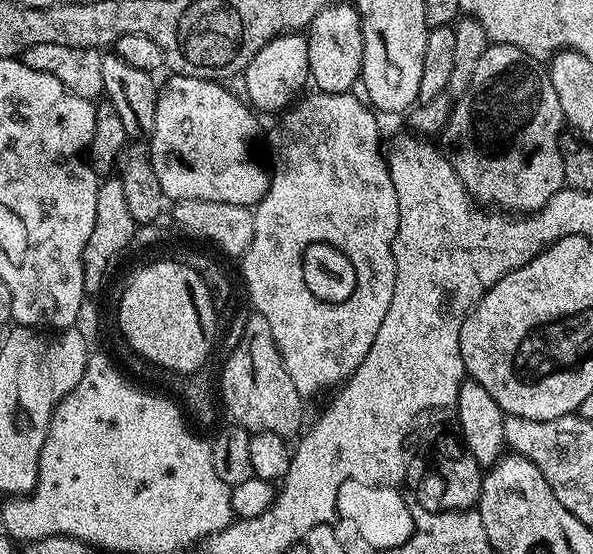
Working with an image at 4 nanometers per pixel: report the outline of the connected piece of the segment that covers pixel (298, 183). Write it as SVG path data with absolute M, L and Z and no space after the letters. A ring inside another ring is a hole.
M318 91L316 95L306 95L300 102L294 103L280 117L282 120L274 126L273 133L269 136L269 152L273 155L269 188L265 192L265 197L252 209L251 246L239 260L241 276L245 279L246 290L249 291L249 300L257 307L254 308L256 315L267 318L267 322L271 326L271 338L275 338L275 346L283 358L283 366L287 370L287 374L291 374L291 382L295 382L295 390L299 390L302 398L309 398L316 392L323 391L324 388L331 387L330 389L332 389L334 386L340 385L349 379L349 375L359 366L359 362L363 362L363 358L367 358L367 350L371 350L371 342L375 342L375 334L379 334L379 326L383 326L383 318L391 306L391 294L395 294L395 274L397 273L393 257L393 239L395 230L399 226L399 198L395 194L395 182L391 182L386 153L377 145L381 140L380 134L377 133L376 118L378 119L378 117L370 105L359 102L359 98L355 98L349 92ZM312 244L330 244L343 250L343 254L347 254L347 258L351 258L351 266L355 266L355 294L351 294L351 298L339 302L323 302L323 298L315 298L315 294L311 294L311 290L307 290L307 282L303 282L303 266L307 246Z

